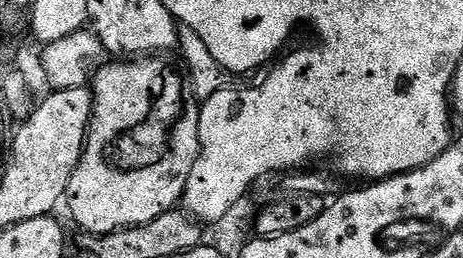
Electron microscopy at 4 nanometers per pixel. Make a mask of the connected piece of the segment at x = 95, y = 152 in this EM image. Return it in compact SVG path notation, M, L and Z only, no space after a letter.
M160 53L130 61L107 61L93 76L87 144L65 196L65 207L71 210L76 225L88 231L88 236L111 235L127 227L140 227L172 210L182 200L189 173L193 173L193 165L199 159L201 103L190 89L184 68L171 58L170 54Z

